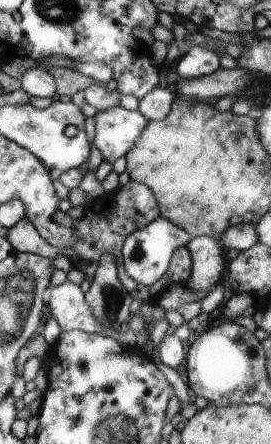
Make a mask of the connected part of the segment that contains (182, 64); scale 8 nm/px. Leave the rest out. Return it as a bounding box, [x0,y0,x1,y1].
[176,46,220,79]

